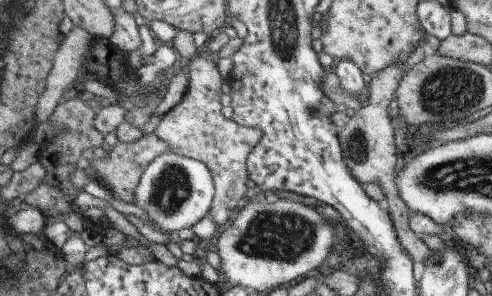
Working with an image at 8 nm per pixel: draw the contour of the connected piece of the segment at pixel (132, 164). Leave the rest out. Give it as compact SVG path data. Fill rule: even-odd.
M155 132L144 135L141 139L133 143L119 142L115 147L111 148L108 154L97 153L91 167L97 172L101 185L110 190L116 197L123 202L137 203L135 191L141 183L141 177L145 173L145 169L161 155L174 151L174 148L165 143L161 137L157 137Z

